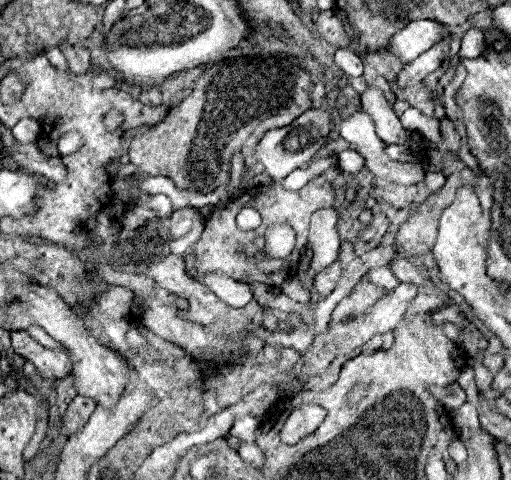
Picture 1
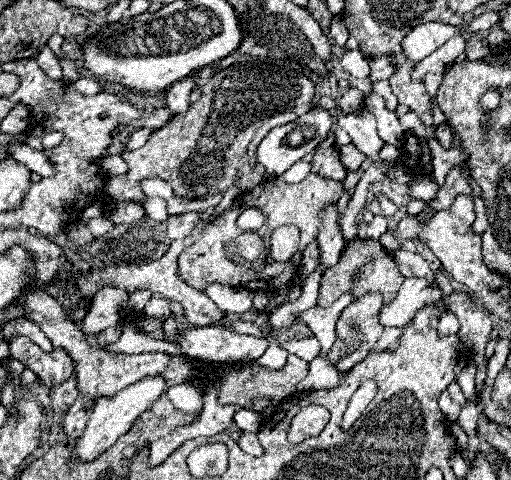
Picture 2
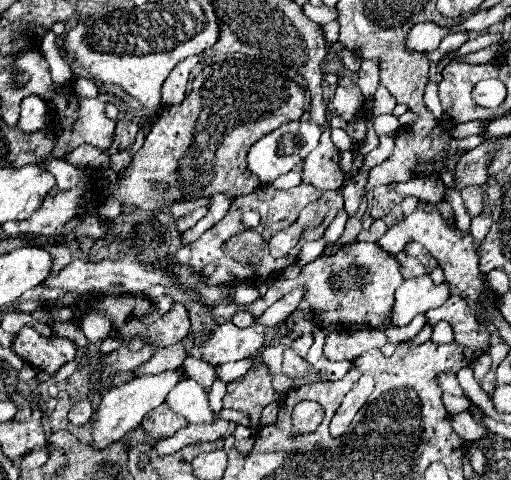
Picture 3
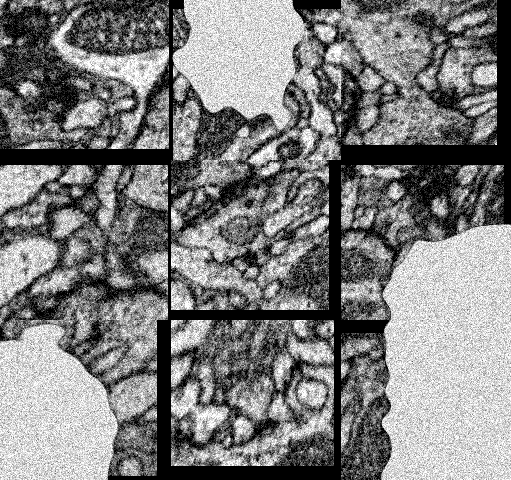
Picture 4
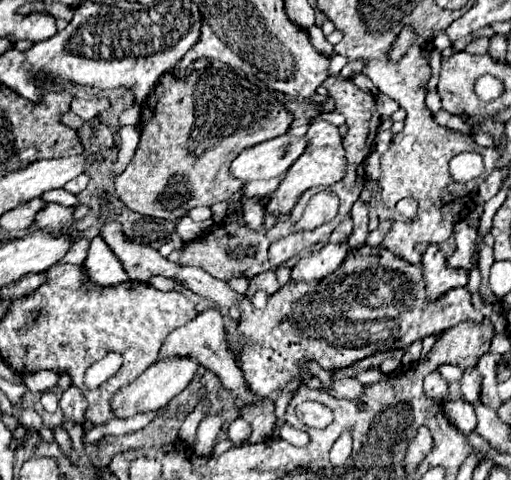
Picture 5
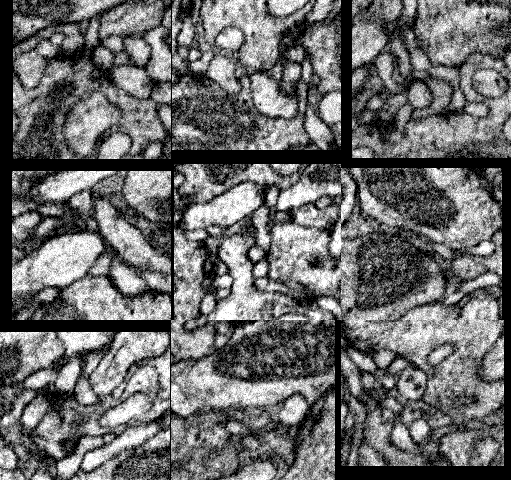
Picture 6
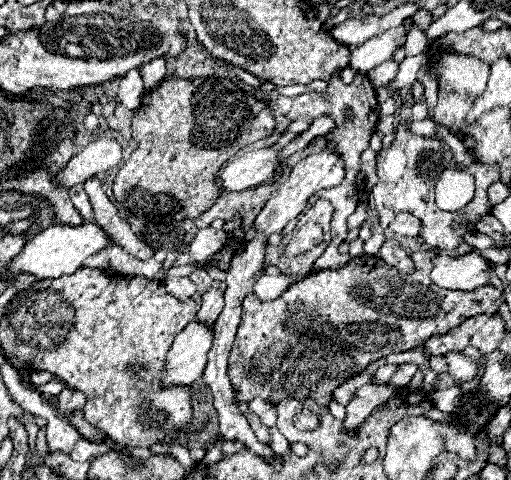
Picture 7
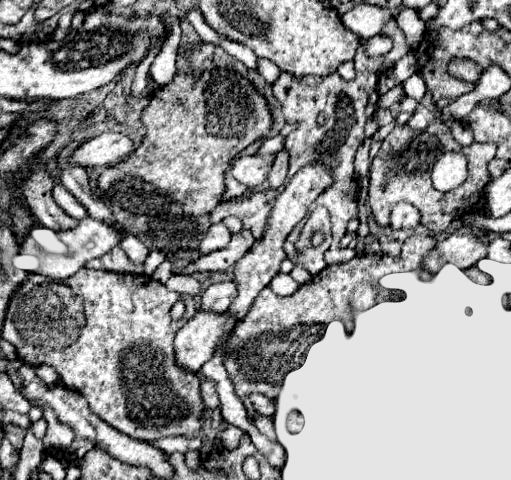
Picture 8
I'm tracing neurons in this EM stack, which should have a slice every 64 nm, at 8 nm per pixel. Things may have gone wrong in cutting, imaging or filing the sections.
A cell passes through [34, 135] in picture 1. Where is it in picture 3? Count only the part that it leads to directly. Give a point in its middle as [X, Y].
[35, 114]

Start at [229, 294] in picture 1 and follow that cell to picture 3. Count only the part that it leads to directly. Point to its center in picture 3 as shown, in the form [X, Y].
[244, 295]

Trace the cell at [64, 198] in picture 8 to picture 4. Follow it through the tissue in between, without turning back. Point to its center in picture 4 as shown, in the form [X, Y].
[81, 173]

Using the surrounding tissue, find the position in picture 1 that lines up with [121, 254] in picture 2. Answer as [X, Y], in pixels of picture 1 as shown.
[128, 253]

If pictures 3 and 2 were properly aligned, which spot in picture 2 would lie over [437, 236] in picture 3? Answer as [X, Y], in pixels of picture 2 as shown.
[435, 235]

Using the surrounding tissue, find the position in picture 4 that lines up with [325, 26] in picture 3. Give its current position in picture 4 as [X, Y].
[319, 29]

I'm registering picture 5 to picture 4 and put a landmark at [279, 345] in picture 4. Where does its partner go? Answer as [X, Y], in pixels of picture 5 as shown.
[281, 375]

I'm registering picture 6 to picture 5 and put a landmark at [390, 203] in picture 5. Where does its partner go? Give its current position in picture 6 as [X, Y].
[213, 34]

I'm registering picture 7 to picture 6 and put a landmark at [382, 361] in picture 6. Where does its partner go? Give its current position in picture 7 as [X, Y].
[42, 381]

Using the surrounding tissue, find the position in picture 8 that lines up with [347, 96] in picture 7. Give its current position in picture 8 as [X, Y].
[350, 90]

